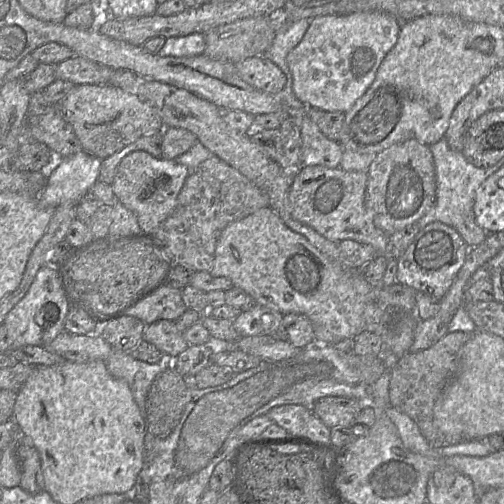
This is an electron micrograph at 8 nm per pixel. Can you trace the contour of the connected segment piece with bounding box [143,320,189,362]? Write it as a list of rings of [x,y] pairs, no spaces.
[[[159,320],[146,325],[143,340],[156,346],[168,358],[167,362],[171,362],[189,346],[183,333],[171,320]]]

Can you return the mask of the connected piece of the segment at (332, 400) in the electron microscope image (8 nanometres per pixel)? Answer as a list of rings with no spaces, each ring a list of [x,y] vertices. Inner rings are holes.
[[[326,396],[315,402],[311,411],[330,429],[351,428],[364,404],[366,403],[347,397]]]

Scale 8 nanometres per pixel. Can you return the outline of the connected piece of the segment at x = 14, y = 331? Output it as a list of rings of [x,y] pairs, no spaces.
[[[47,264],[37,272],[26,295],[6,315],[3,324],[12,340],[11,350],[24,346],[44,347],[64,330],[64,321],[71,307],[56,269]]]

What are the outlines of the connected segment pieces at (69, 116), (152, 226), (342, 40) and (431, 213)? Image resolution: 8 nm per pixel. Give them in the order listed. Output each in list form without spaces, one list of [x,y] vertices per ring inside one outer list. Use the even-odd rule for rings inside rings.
[[[74,85],[66,97],[60,102],[60,107],[65,119],[71,124],[73,131],[81,144],[82,151],[101,160],[120,151],[140,137],[147,134],[162,132],[165,128],[158,111],[149,103],[136,95],[111,85]]]
[[[134,151],[125,156],[116,168],[112,190],[115,200],[122,203],[137,217],[142,234],[153,233],[176,207],[177,197],[192,171],[176,160],[155,158],[145,151]]]
[[[383,12],[313,18],[303,39],[286,57],[294,95],[307,108],[348,112],[373,83],[381,62],[397,43],[402,23]]]
[[[444,138],[429,147],[436,173],[436,202],[425,215],[417,220],[418,228],[420,231],[432,222],[441,222],[456,228],[464,219],[474,218],[475,192],[483,181],[499,170],[498,164],[489,168],[475,167],[466,160],[462,152],[453,151]]]

